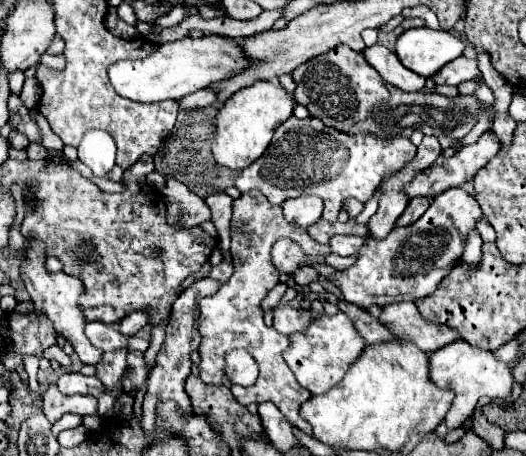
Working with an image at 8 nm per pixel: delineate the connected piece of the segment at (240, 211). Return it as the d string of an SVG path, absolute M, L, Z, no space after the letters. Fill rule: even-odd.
M241 194L237 200L233 200L233 218L231 218L231 256L235 274L229 282L221 284L217 294L203 298L199 302L201 316L199 316L199 332L201 332L201 344L199 344L199 376L207 384L221 384L223 366L225 366L225 354L233 348L245 348L255 362L259 364L259 378L253 386L244 388L239 385L232 385L231 392L235 399L247 406L251 402L267 402L271 400L281 414L303 432L311 434L311 426L299 416L299 406L309 400L309 392L301 388L289 370L289 366L283 360L283 350L289 346L289 338L269 327L264 322L261 300L265 294L279 282L279 270L271 264L269 250L271 246L281 238L287 236L295 240L307 256L313 256L321 262L325 262L325 256L329 254L329 244L317 244L311 240L305 228L297 224L289 224L283 218L281 206L273 206L263 196L255 194Z

